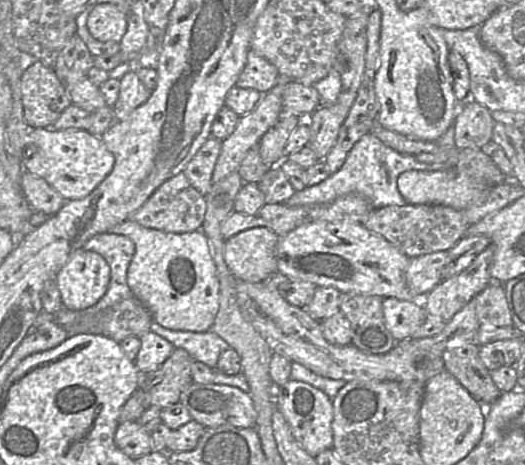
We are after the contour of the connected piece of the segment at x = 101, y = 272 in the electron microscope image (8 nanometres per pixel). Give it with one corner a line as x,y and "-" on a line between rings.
84,249
74,251
55,278
63,306
74,311
94,306
105,295
109,281
105,259

